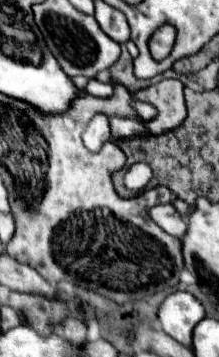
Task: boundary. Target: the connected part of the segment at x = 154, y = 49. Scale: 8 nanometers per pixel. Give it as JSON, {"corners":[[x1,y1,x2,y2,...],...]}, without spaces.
{"corners":[[163,24,163,28,153,32,153,36,149,40,152,57,157,61,166,58,173,48,176,36,177,32,171,28,171,24]]}

